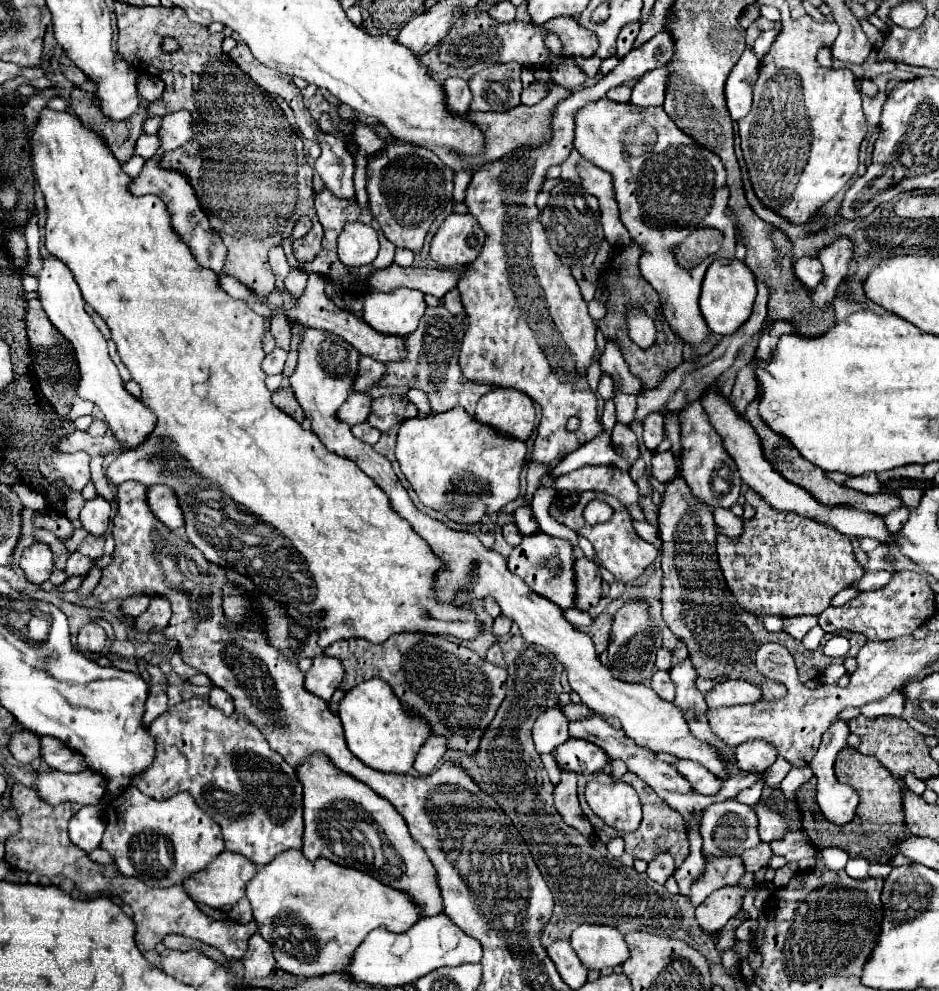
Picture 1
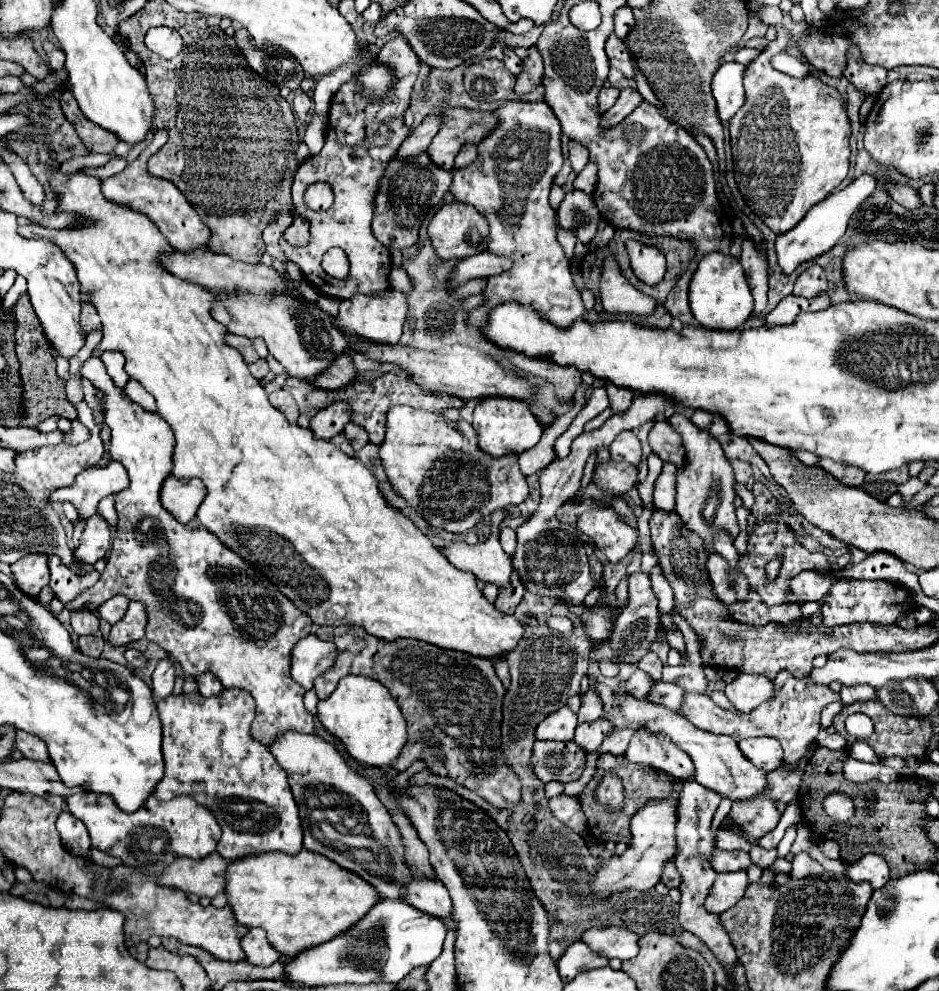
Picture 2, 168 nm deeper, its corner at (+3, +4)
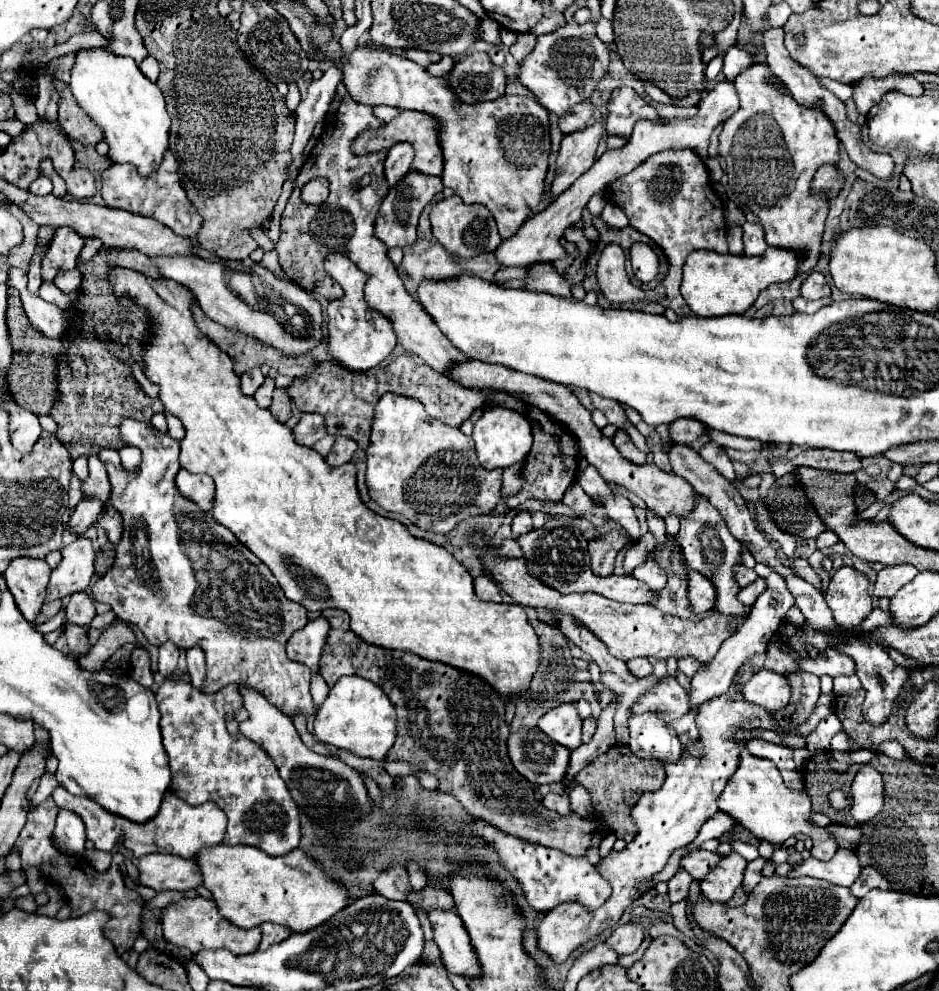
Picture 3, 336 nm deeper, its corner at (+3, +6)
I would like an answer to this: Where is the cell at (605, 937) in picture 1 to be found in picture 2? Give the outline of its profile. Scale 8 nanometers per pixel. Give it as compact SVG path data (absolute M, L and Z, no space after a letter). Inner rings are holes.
M621 926L591 928L583 934L583 942L597 954L605 958L631 960L639 954L639 936Z

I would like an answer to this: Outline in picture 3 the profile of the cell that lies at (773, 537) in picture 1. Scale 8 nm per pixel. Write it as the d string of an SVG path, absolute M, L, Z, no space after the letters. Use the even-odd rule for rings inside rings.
M691 570L688 573L687 598L694 614L704 613L713 609L716 589L709 579Z

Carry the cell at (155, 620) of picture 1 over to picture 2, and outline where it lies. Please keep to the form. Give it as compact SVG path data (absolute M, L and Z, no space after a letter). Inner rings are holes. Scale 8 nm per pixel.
M131 602L127 608L127 614L123 616L123 620L119 620L111 632L107 642L113 648L119 646L127 646L129 642L141 640L145 636L145 626L147 626L147 612L145 606L141 602Z

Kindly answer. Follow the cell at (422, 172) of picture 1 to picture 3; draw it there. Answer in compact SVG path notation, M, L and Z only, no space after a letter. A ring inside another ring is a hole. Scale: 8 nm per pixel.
M409 170L395 186L389 188L389 192L381 204L381 210L377 214L377 220L375 220L375 236L389 248L393 248L393 246L403 248L403 246L413 244L413 240L417 236L417 220L419 220L423 208L441 190L443 190L443 182L439 176L427 176L427 174Z

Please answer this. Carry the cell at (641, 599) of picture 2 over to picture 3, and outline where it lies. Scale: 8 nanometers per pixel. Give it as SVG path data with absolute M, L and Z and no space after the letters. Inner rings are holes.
M653 560L647 562L647 564L643 564L643 566L637 566L637 568L633 570L633 576L635 576L637 580L645 582L653 592L663 590L665 584L667 584L667 574L665 574L663 566L659 566L659 564L653 562Z

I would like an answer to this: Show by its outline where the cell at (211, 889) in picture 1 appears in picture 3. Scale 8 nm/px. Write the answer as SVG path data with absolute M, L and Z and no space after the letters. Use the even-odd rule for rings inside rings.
M149 854L139 860L139 882L157 892L203 886L199 864L193 858Z

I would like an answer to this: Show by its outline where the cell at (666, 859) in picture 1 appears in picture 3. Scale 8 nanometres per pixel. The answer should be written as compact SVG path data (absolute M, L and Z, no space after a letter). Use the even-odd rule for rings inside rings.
M681 868L681 870L667 882L667 886L669 886L669 900L671 900L671 902L685 900L687 892L689 892L689 880L691 880L689 872L685 872L685 868Z

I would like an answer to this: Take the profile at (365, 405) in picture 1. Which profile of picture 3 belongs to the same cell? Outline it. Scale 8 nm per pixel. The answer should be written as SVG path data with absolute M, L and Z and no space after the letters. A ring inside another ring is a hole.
M303 414L299 424L293 428L295 438L303 446L313 446L317 440L327 436L325 418L321 414Z

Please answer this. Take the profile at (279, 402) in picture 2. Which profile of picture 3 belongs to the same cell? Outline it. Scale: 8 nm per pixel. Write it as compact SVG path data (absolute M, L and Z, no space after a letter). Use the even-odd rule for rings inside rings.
M275 388L273 402L271 402L269 410L279 422L287 422L291 418L291 398L285 388Z

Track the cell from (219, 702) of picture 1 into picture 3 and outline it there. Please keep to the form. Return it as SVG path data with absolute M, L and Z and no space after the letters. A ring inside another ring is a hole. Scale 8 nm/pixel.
M195 646L195 648L187 650L187 670L191 676L191 684L201 690L201 686L205 684L205 674L207 674L205 654L201 652L201 648Z

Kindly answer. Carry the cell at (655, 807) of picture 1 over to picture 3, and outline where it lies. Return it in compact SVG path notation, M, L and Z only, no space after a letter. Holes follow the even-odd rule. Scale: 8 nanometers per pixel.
M613 746L611 748L611 758L599 756L593 764L583 768L577 774L577 782L585 786L585 790L591 796L591 804L595 810L595 818L605 822L609 830L617 836L629 842L633 838L633 822L629 820L629 810L641 794L659 790L665 782L665 766L659 760L637 760L627 746Z

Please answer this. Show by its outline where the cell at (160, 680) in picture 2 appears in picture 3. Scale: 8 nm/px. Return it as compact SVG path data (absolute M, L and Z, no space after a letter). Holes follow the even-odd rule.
M165 642L159 646L159 674L163 678L169 678L175 672L177 658L179 658L177 646L173 646L171 642Z

